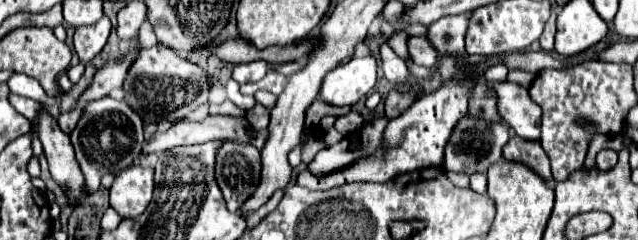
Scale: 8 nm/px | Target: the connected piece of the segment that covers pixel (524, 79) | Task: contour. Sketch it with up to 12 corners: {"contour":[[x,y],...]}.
{"contour":[[511,69],[507,75],[509,83],[529,87],[535,73]]}

